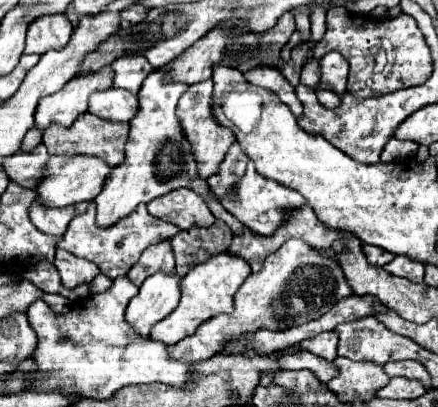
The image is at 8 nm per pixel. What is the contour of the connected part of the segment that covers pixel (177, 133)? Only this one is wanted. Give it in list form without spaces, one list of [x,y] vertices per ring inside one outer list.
[[[168,65],[154,69],[142,83],[142,89],[138,91],[140,109],[136,117],[130,121],[130,137],[126,141],[126,159],[122,165],[114,167],[102,193],[94,199],[96,209],[98,209],[96,221],[100,227],[110,227],[122,217],[130,215],[130,211],[134,211],[140,203],[150,203],[158,195],[166,195],[172,189],[190,187],[206,199],[216,219],[222,219],[232,229],[234,235],[242,235],[244,225],[234,215],[230,215],[220,205],[220,201],[214,201],[208,197],[208,183],[196,173],[198,169],[196,169],[196,161],[192,155],[192,145],[186,139],[184,131],[180,129],[180,121],[176,115],[176,103],[190,85],[166,81],[168,73],[170,73]]]

